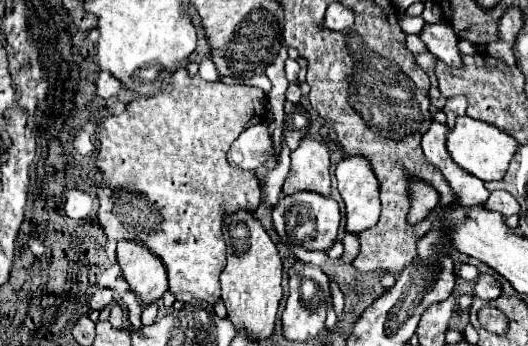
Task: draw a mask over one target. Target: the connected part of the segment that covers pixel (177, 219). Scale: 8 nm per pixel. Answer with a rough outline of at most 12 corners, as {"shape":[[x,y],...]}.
{"shape":[[178,69],[104,119],[96,217],[178,301],[220,301],[222,214],[258,208],[226,153],[258,87]]}

